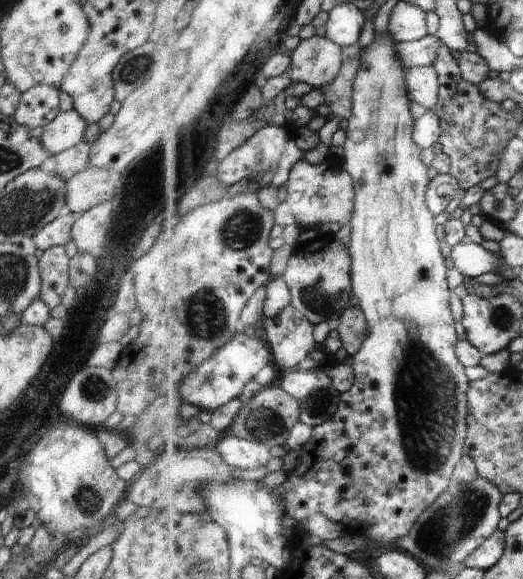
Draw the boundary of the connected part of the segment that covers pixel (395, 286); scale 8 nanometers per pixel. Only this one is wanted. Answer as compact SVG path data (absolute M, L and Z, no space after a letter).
M393 32L377 41L370 48L361 49L362 66L355 80L354 87L354 110L349 127L347 130L347 139L344 143L344 164L351 172L354 179L356 189L356 206L352 219L352 240L350 243L350 252L353 258L353 284L354 295L361 299L363 309L367 311L369 323L371 323L371 331L367 338L367 343L363 344L363 351L359 351L359 355L355 357L355 371L357 373L357 381L353 385L353 389L349 393L343 393L343 403L339 409L339 415L335 415L335 419L322 423L319 427L314 428L313 441L311 441L311 451L315 455L309 455L307 461L303 463L303 471L305 475L291 475L291 479L281 487L283 495L285 495L285 505L287 511L297 519L303 521L311 516L322 515L332 519L333 521L345 521L349 523L349 527L355 529L355 533L375 533L369 535L373 539L379 539L383 543L399 543L401 539L405 539L411 529L415 527L415 523L419 521L419 517L439 499L439 495L443 491L447 491L453 482L452 478L456 472L456 467L466 455L466 443L470 430L470 399L469 390L472 386L470 376L467 375L466 365L458 356L456 345L459 339L457 335L457 327L455 327L455 316L453 315L452 296L453 289L450 287L450 270L445 263L445 255L441 251L441 237L439 237L439 225L435 223L435 214L431 211L428 203L428 191L432 182L429 175L429 166L425 165L421 151L423 148L415 139L414 129L417 119L413 117L411 111L411 102L413 97L409 89L409 73L412 69L406 63L406 59L402 59L402 49L398 47L399 41L394 39Z

